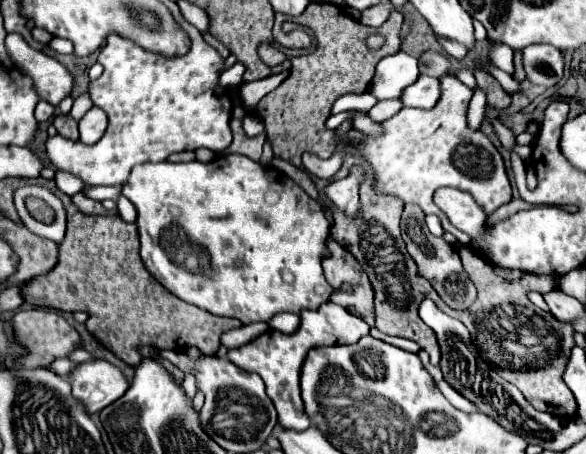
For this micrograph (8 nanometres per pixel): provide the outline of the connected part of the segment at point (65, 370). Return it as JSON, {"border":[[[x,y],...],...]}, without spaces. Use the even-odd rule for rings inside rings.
{"border":[[[60,358],[50,364],[49,368],[59,376],[68,376],[76,365],[76,363],[71,362],[68,358]]]}

